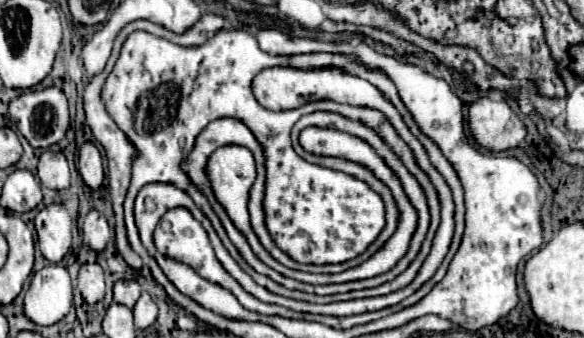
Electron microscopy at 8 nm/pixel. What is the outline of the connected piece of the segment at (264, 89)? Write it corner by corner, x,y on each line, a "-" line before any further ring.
271,67
271,69
263,69
259,75
255,75
253,83
251,83
253,95
259,101
259,105
263,105
265,109
271,111
285,111
285,109
297,109
305,103
311,101
321,101
321,99
331,99
337,103
347,103
353,107
371,107
381,111
387,121
395,127
395,131
399,131
399,137
411,147
419,167
423,171
435,171
435,167
429,163
429,157
423,149
423,145
411,135
411,131
407,129
407,125
403,123
401,115
397,113
397,109
381,95
381,91
377,87
373,87
369,81
361,79
361,77
353,77
347,75
339,69
321,69
321,71
301,71
301,69
291,69
291,67

